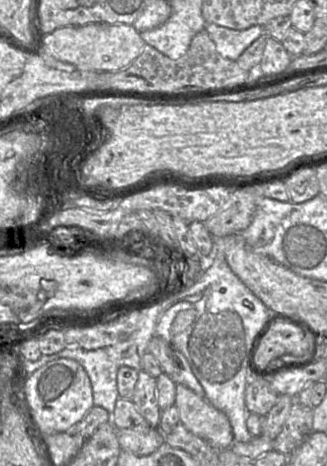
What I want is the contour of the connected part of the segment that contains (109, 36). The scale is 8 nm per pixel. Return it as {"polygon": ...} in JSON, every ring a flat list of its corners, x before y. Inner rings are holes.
{"polygon":[[90,23,65,26,45,34,41,54,72,64,80,70,120,71,129,66,146,45,140,32,129,24]]}

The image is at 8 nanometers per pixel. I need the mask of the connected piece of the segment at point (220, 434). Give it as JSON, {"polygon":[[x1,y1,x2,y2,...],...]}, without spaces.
{"polygon":[[177,384,174,405,179,410,180,423,214,448,227,449,235,442,226,414,212,406,204,396,185,385]]}

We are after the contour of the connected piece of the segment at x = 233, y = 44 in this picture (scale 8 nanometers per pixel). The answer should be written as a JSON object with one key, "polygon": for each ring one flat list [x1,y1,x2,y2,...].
{"polygon":[[206,23,205,30,214,41,216,50,224,58,237,60,245,49,264,32,262,25,244,30,234,30,213,23]]}

